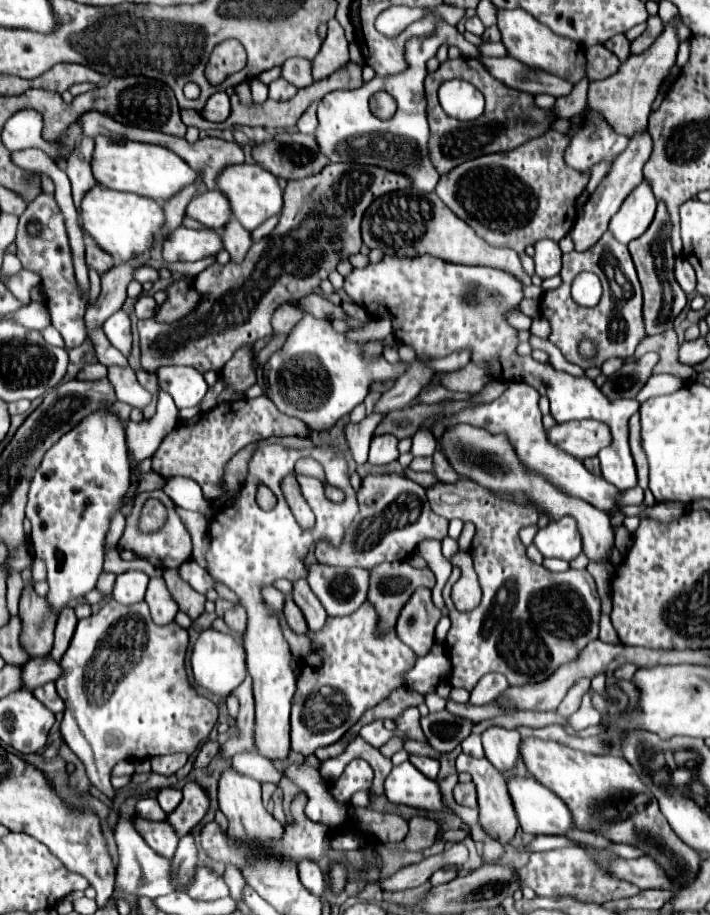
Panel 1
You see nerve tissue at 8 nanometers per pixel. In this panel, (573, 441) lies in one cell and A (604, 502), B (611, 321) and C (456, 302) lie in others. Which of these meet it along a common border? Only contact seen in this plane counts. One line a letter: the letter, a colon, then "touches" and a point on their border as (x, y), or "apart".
A: touches (560, 448)
B: apart
C: touches (592, 419)

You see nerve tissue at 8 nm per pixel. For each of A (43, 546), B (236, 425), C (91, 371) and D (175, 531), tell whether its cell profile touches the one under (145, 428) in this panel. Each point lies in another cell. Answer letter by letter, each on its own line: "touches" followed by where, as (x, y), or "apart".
A: touches (125, 439)
B: touches (164, 438)
C: apart
D: apart

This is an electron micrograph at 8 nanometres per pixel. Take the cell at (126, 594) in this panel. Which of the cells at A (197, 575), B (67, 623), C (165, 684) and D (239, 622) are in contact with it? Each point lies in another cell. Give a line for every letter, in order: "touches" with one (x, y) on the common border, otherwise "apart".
A: apart
B: apart
C: touches (126, 604)
D: apart

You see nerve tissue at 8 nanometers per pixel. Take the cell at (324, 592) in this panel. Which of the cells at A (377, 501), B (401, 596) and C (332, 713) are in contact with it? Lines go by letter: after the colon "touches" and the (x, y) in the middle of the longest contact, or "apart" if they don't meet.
A: touches (342, 566)
B: touches (368, 585)
C: touches (349, 613)

